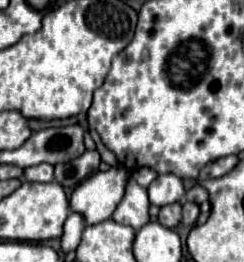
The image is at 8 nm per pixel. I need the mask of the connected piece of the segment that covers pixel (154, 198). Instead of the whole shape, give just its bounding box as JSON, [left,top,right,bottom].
[148,173,184,207]

